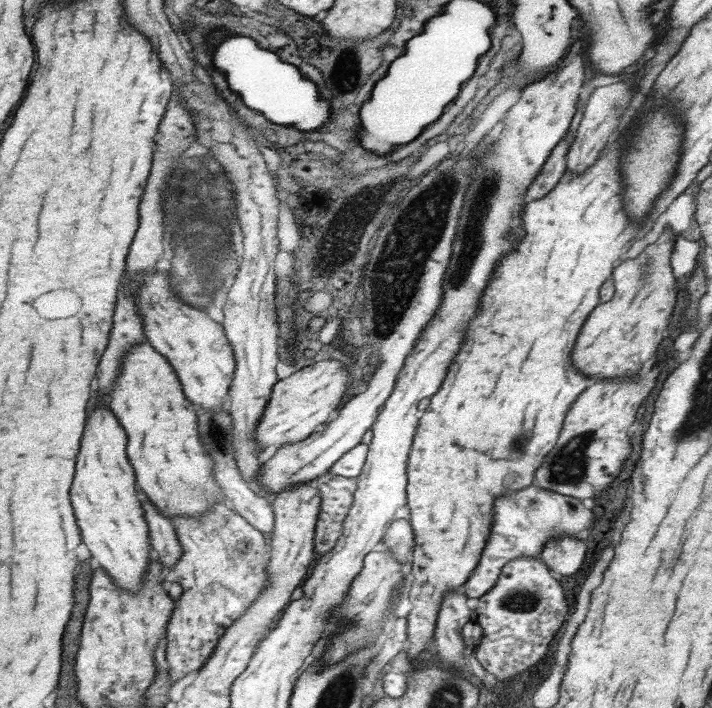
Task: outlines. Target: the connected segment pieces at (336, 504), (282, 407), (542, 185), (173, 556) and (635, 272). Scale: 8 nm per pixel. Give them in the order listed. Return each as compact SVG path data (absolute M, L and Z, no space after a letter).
M331 472L321 475L316 482L319 484L323 499L321 514L319 514L316 525L315 551L317 559L305 581L311 576L317 562L323 556L330 554L338 545L344 533L343 526L346 524L355 502L355 492L359 486L358 477L349 478Z
M335 359L313 363L280 380L274 387L270 404L255 432L261 450L269 446L281 448L285 445L293 445L310 437L317 426L321 426L321 423L325 424L331 418L339 402L343 402L350 384L349 370L346 365L341 365L341 360Z
M569 130L569 132L574 133L572 136L565 138L554 149L554 153L551 154L551 157L547 159L546 165L543 166L541 174L535 178L535 182L532 182L529 192L525 196L527 201L533 202L547 196L565 175L567 170L567 153L569 153L574 138L576 138L576 130Z
M144 494L141 502L146 507L146 519L150 523L153 558L158 559L169 572L179 563L184 554L181 541L172 519L161 514L161 510Z
M669 228L657 236L655 242L647 244L634 259L627 259L621 264L615 264L613 276L611 277L614 293L613 296L604 303L599 303L597 309L590 314L582 333L579 335L574 350L574 368L579 369L589 378L597 380L613 380L613 378L633 378L643 362L651 358L659 342L668 334L667 325L670 321L673 306L675 306L674 278L669 266L673 241L677 235L673 234Z

